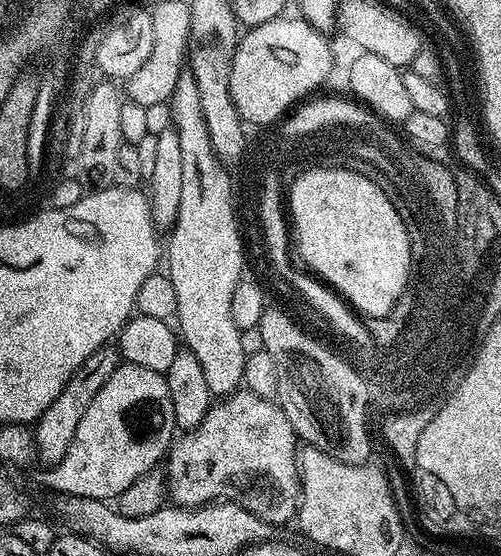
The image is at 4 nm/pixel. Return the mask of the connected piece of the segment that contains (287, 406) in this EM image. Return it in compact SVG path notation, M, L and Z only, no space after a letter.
M273 306L266 307L259 325L264 352L271 354L277 375L276 403L281 405L287 422L297 431L308 447L318 448L344 464L365 464L369 456L369 428L365 425L365 411L369 408L369 392L365 380L345 360L340 360L329 348L324 348L313 336L308 336L291 317Z

